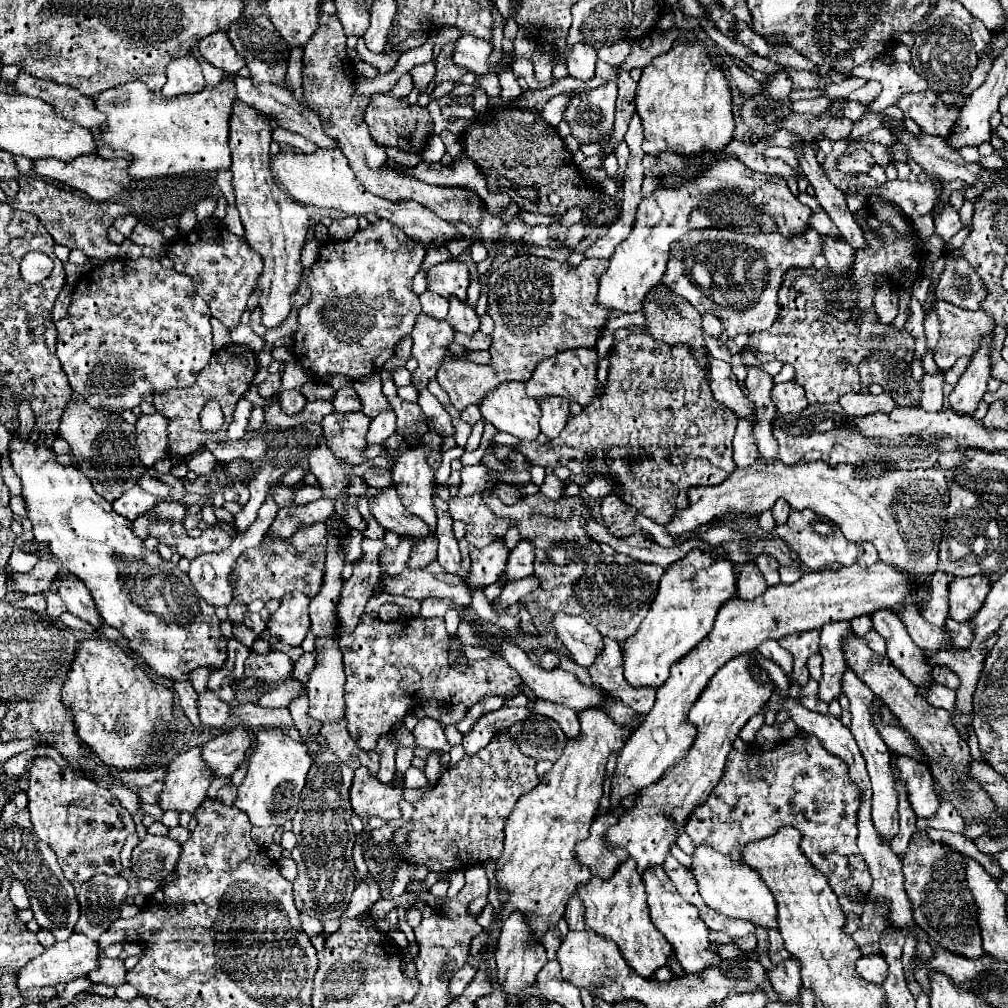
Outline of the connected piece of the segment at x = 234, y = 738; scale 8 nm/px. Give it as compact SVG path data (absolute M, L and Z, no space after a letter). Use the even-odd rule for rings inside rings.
M239 725L233 731L225 731L225 735L217 735L207 741L201 749L201 757L213 777L231 777L245 759L247 747L249 735L243 725Z

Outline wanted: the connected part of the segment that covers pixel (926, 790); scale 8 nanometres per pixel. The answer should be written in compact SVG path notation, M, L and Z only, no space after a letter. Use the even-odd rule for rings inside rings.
M897 757L897 769L909 793L909 803L917 817L933 817L939 807L939 797L933 791L933 777L931 771L915 759Z

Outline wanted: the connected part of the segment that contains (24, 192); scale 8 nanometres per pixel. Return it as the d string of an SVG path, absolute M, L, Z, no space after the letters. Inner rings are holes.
M29 175L19 177L19 191L7 199L7 203L15 209L33 213L41 225L49 231L55 243L65 245L69 249L79 249L87 257L95 257L101 261L111 261L119 257L119 245L111 243L107 239L107 229L113 225L113 221L131 209L123 203L93 203L91 199L83 197L81 193L63 191L61 187L55 187L43 179L33 179Z

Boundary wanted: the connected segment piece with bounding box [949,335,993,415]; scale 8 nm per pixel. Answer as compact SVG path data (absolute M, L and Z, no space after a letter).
M993 335L985 337L977 355L971 357L971 363L967 367L967 371L961 375L959 383L955 385L953 393L949 395L949 403L951 407L959 413L959 415L973 415L977 405L983 399L983 393L987 391L987 381L989 381L989 371L991 371L991 359L989 359L989 351L993 345Z

